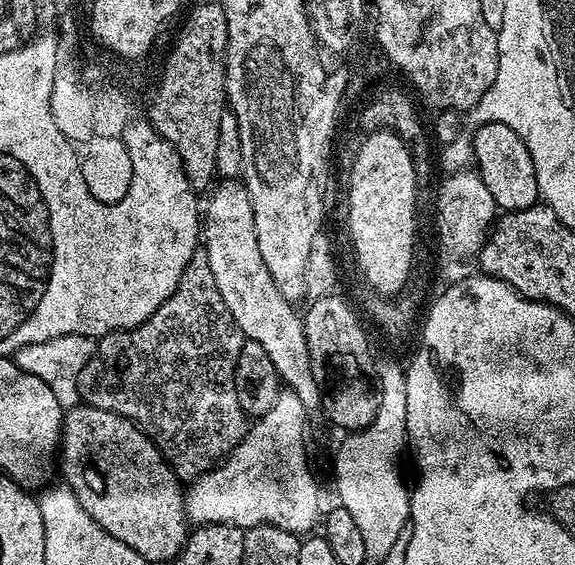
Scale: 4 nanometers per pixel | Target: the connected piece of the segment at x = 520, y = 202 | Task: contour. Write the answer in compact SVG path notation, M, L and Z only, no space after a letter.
M485 121L475 126L476 133L471 134L472 155L474 158L474 169L490 191L491 198L494 199L497 210L511 211L514 209L525 209L540 201L540 192L538 191L538 175L534 171L534 159L526 147L526 143L506 123L497 121Z

